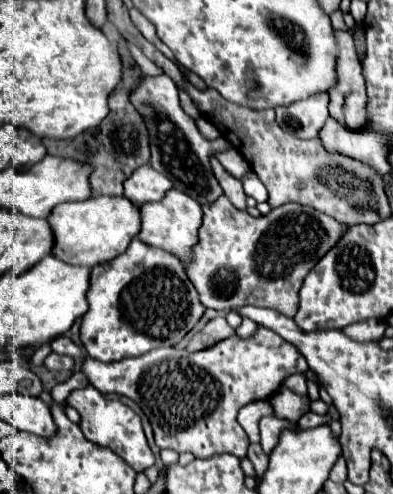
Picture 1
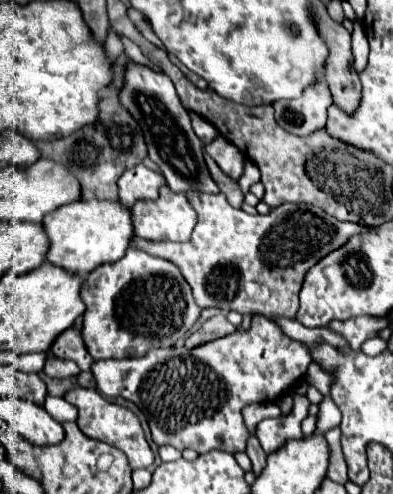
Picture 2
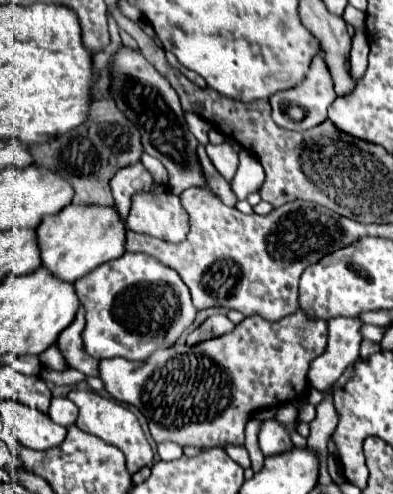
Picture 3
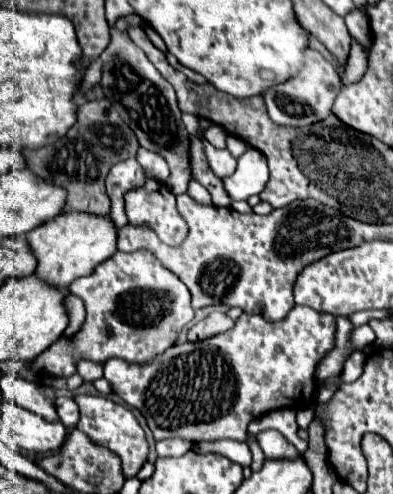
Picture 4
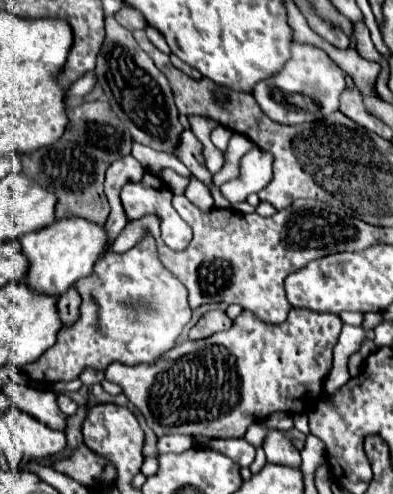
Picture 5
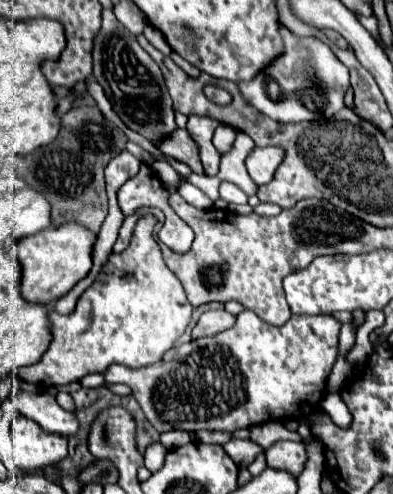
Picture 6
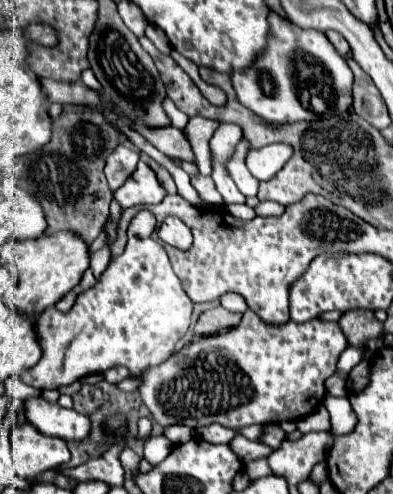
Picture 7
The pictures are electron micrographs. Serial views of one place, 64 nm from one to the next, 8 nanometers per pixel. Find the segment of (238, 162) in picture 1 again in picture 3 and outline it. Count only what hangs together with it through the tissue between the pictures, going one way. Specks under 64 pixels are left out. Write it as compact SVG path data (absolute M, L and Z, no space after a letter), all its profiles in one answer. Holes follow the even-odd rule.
M228 142L220 144L220 146L212 146L212 144L206 144L206 154L208 158L212 160L214 168L226 178L226 180L232 180L236 168L238 168L238 154L230 148Z

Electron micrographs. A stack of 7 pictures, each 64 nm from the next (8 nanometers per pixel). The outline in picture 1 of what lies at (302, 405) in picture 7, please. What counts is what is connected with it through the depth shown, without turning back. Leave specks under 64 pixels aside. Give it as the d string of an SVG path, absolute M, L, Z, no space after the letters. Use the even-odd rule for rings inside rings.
M258 326L250 338L234 334L198 352L172 346L120 362L100 362L94 358L82 362L82 372L94 388L102 394L126 396L142 408L152 424L158 448L172 448L180 454L192 452L196 458L224 452L244 458L250 440L236 420L238 410L254 400L268 400L288 376L304 374L306 370L308 362L300 350L264 326Z

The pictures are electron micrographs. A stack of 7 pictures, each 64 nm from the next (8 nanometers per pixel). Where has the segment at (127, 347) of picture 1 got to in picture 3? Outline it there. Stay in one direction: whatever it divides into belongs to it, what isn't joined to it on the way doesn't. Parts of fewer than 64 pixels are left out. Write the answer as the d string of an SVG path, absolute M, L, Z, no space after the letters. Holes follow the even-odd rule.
M124 252L120 258L110 260L86 274L84 278L76 280L74 288L78 300L86 304L86 328L82 330L84 352L96 360L116 358L118 354L126 354L126 360L148 360L150 354L154 354L156 350L172 346L184 332L184 328L188 328L194 322L196 316L196 308L192 306L188 286L180 280L180 276L168 266L160 264L154 256L148 256L144 252Z

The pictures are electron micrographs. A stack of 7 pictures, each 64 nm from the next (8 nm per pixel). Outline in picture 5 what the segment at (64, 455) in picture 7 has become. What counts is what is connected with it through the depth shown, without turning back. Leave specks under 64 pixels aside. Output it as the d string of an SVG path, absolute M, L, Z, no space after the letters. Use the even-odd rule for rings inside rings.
M16 406L8 410L4 420L24 462L38 462L42 458L56 456L66 448L64 432L46 428L36 418L26 416L26 412L20 412L20 408Z

